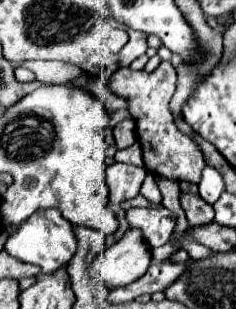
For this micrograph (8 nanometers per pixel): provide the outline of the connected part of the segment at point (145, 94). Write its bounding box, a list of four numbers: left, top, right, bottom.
[108,61,205,185]

